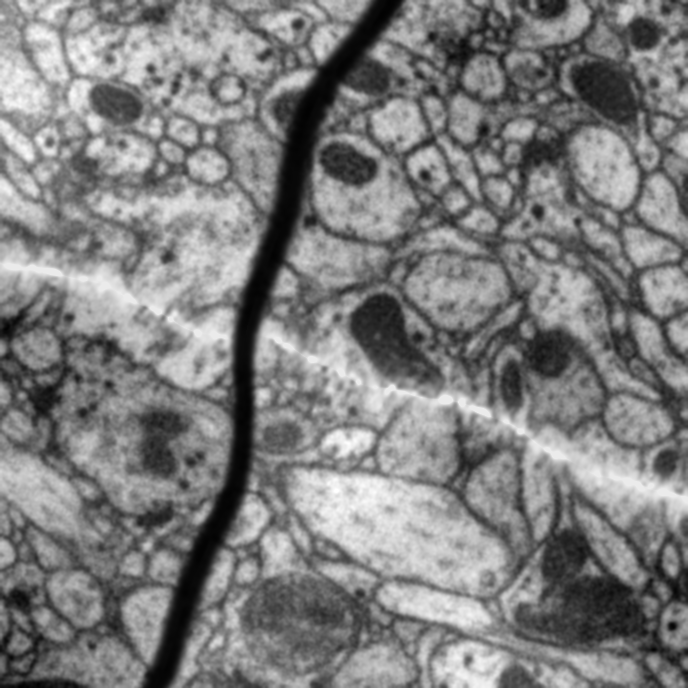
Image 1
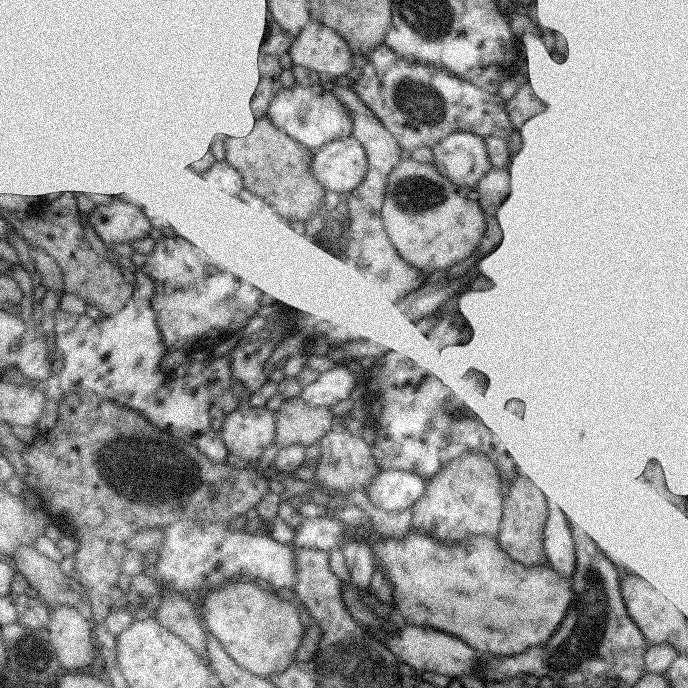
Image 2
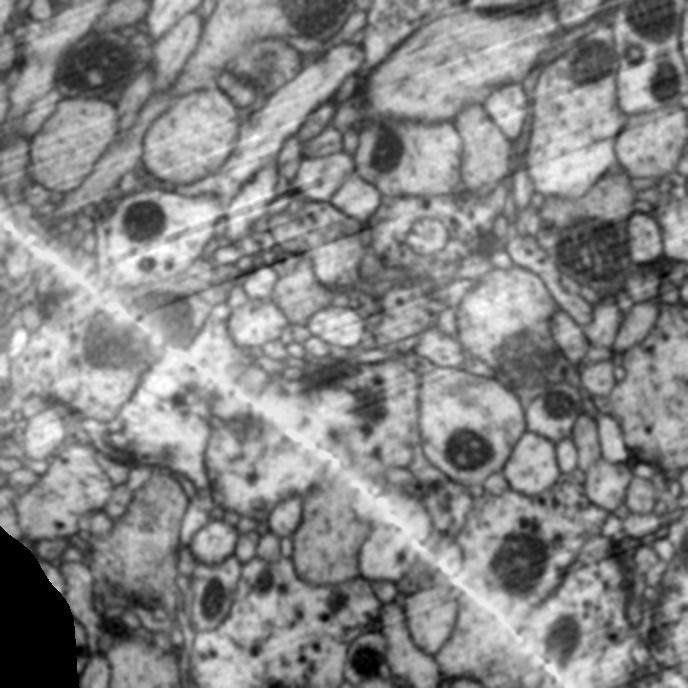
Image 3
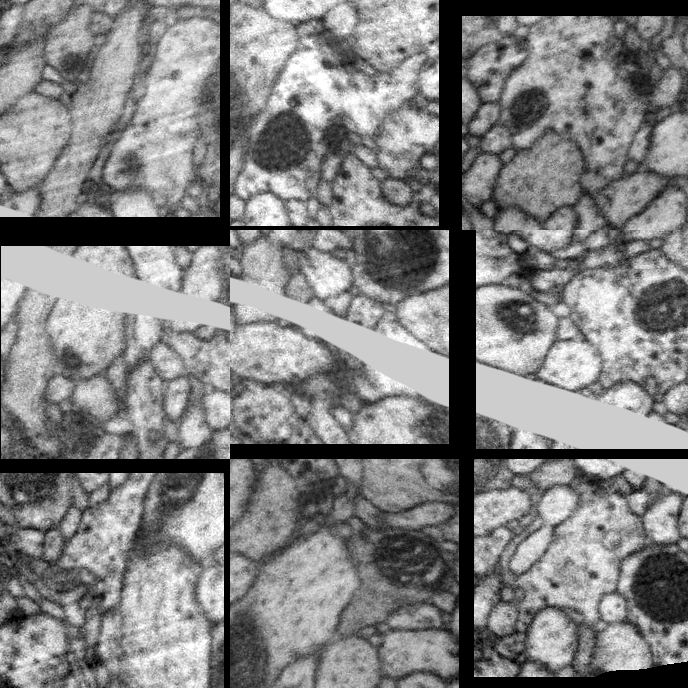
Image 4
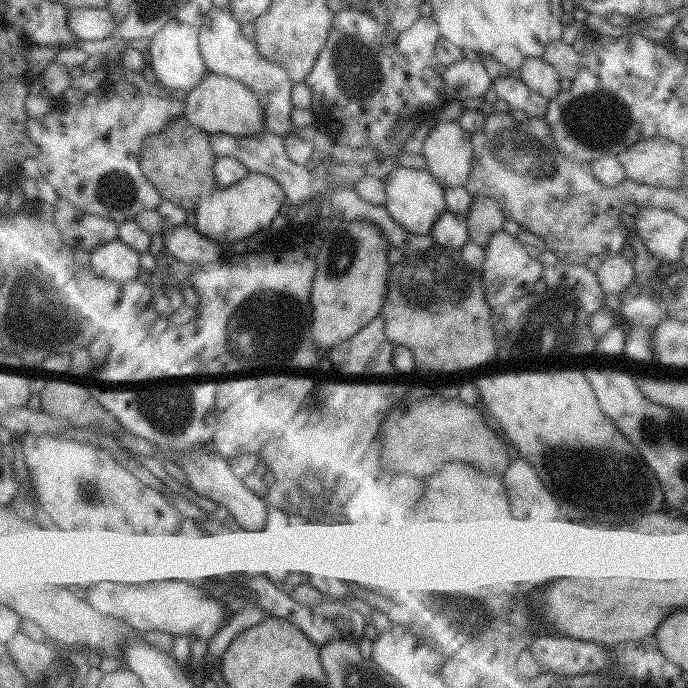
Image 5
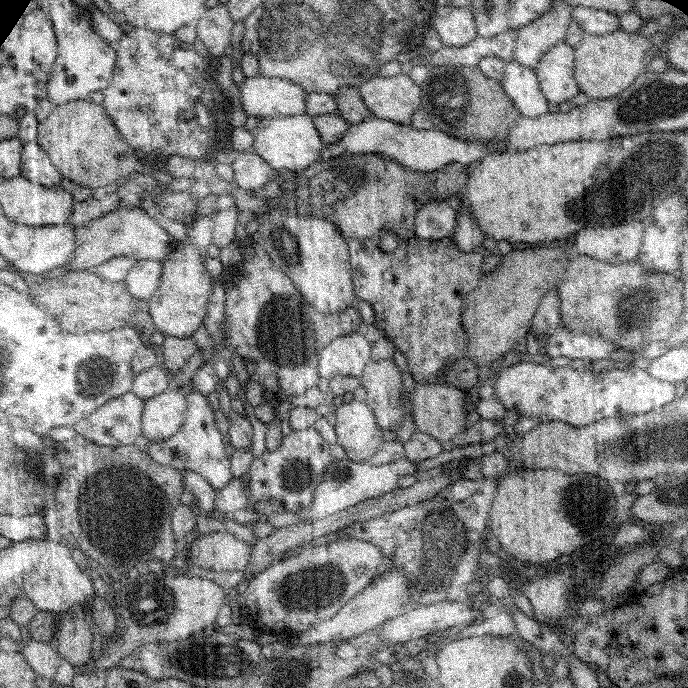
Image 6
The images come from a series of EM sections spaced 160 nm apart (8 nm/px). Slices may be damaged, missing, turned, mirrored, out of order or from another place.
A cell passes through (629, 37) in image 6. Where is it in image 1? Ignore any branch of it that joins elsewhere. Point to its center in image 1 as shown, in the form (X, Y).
(632, 421)

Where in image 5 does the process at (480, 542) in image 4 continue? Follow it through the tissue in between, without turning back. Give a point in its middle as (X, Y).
(578, 278)

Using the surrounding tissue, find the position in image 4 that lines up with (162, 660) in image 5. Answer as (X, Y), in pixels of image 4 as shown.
(84, 159)

